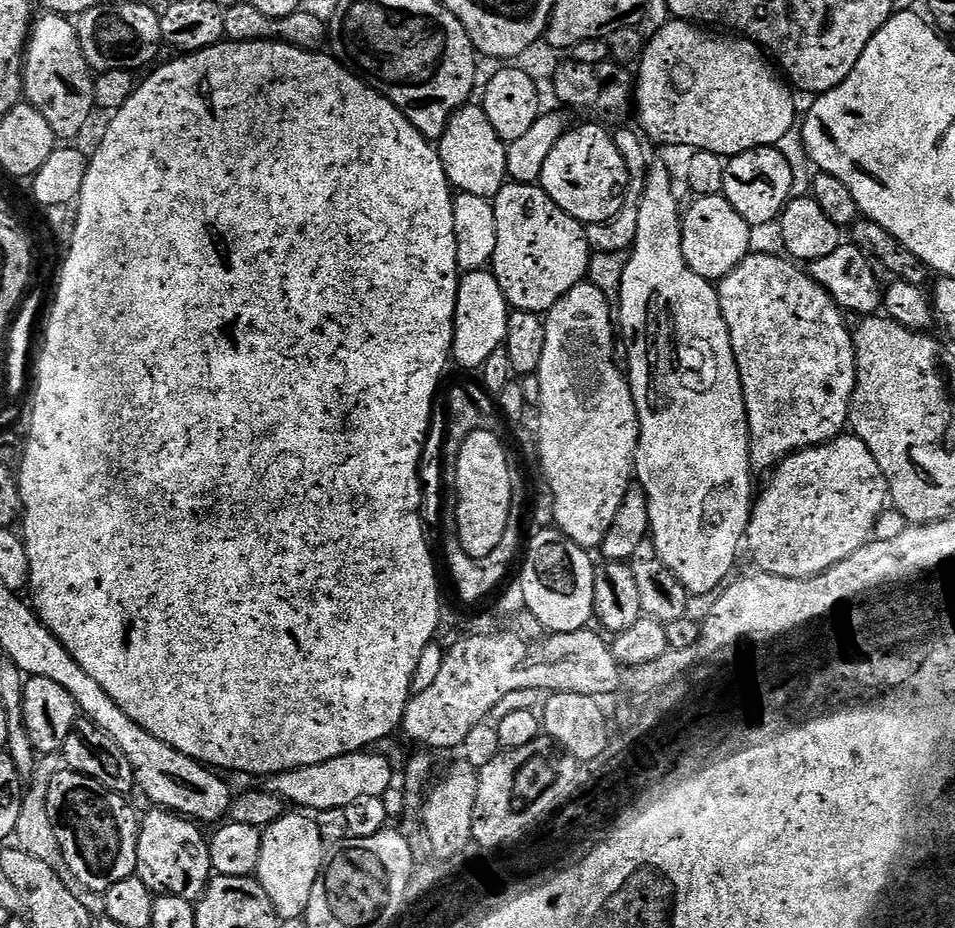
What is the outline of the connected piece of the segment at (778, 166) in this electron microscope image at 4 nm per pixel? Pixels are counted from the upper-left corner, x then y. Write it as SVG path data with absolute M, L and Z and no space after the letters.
M779 147L755 148L731 157L724 165L724 191L722 195L742 214L749 226L768 224L777 219L780 213L793 199L792 183L796 176L792 173L792 164L780 153Z

